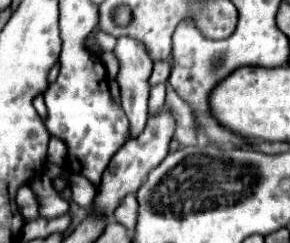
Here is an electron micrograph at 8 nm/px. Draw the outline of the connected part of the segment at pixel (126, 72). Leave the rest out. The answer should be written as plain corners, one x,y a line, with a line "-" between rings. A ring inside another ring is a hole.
120,37
114,49
120,59
120,73
116,77
120,85
122,109
130,121
130,133
136,137
148,121
148,97
150,97
150,73
152,57
140,41

